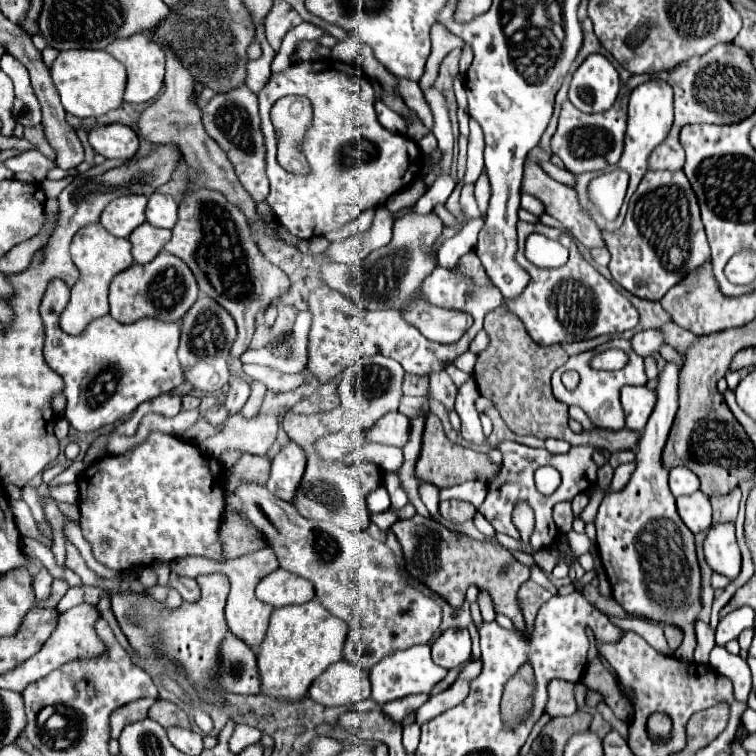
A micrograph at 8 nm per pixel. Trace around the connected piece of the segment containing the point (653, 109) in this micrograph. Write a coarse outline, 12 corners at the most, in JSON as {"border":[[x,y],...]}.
{"border":[[663,80],[629,98],[623,156],[625,204],[647,172],[647,158],[673,126],[673,89]]}

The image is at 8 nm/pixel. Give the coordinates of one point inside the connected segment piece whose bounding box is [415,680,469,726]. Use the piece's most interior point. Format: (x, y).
(437, 704)

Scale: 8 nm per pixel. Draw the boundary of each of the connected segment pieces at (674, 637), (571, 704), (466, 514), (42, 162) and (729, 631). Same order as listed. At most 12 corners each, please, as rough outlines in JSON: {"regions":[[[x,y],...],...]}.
{"regions":[[[665,626],[669,650],[681,646],[683,632],[677,626]],[[547,684],[545,714],[571,716],[577,710],[573,684]],[[459,500],[439,504],[443,518],[459,524],[475,516],[473,506]],[[23,150],[7,159],[5,166],[15,174],[31,172],[43,180],[55,162],[37,150]],[[749,606],[729,612],[719,622],[715,642],[725,646],[745,628],[755,626]]]}

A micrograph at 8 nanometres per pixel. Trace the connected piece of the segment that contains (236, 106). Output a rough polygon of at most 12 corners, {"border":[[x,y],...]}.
{"border":[[247,86],[203,106],[255,202],[269,194],[257,96]]}

